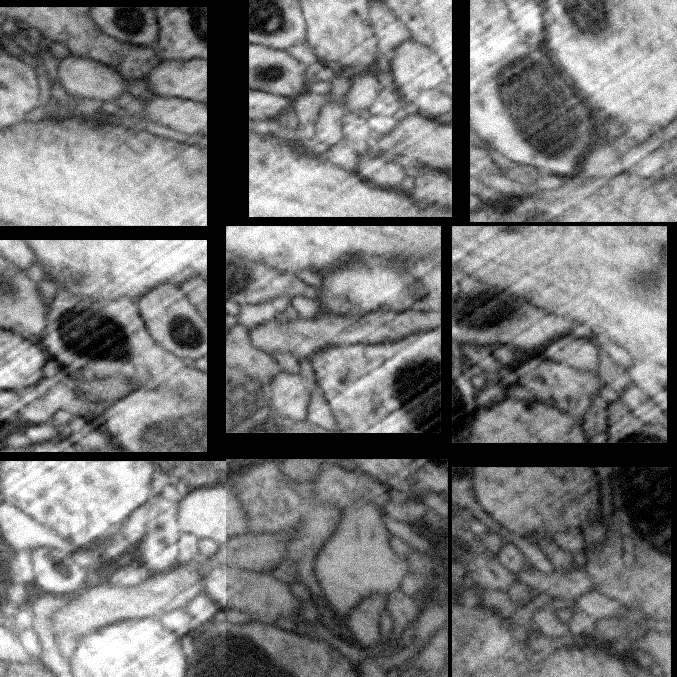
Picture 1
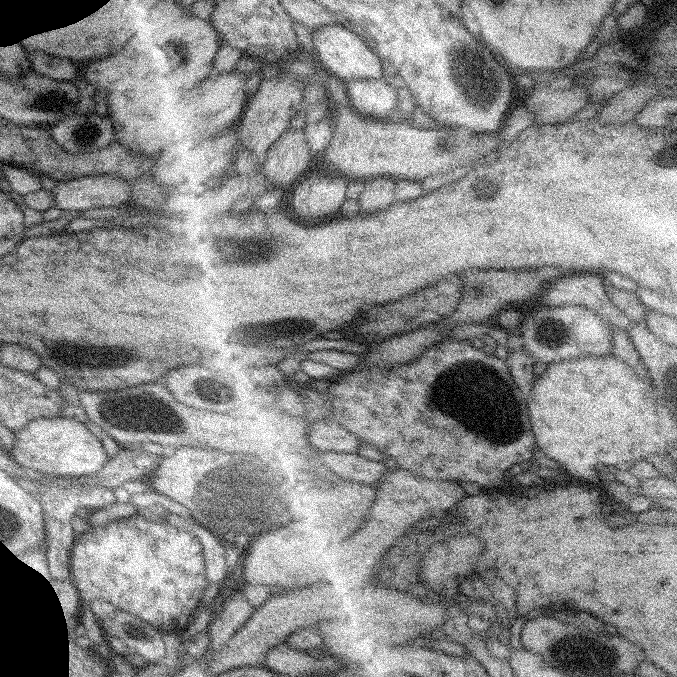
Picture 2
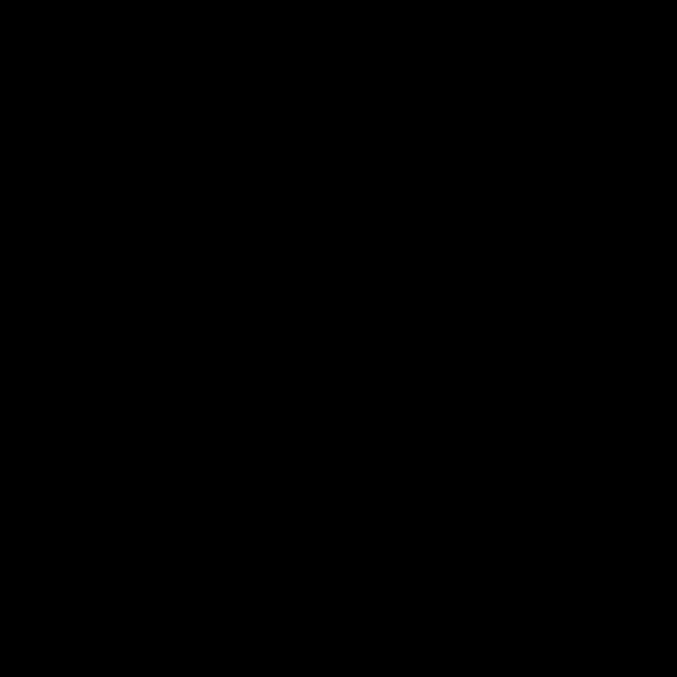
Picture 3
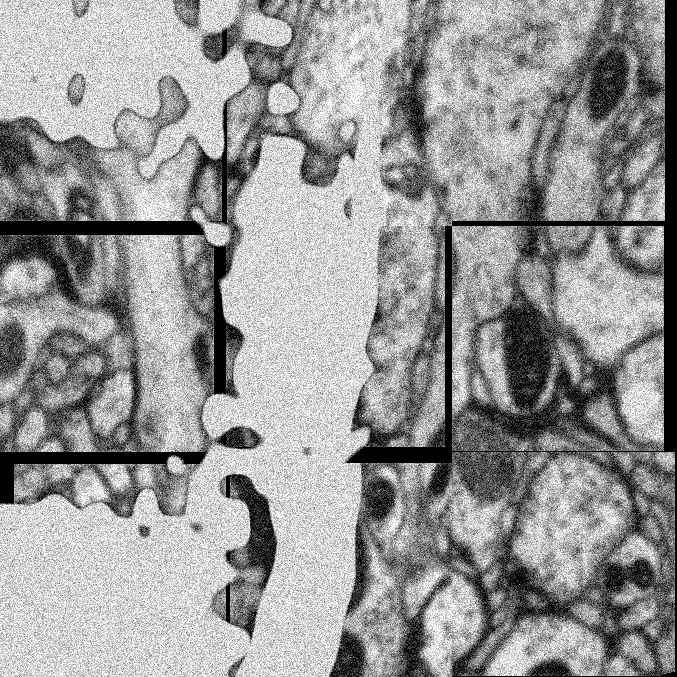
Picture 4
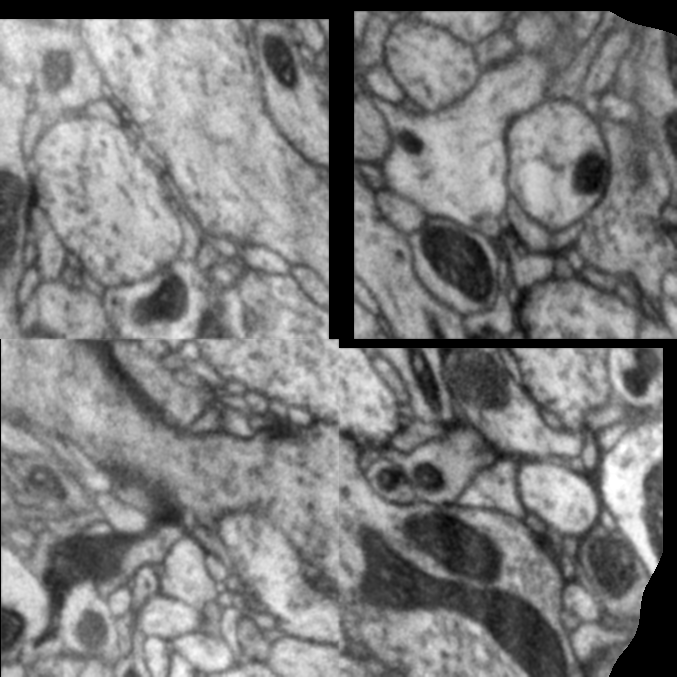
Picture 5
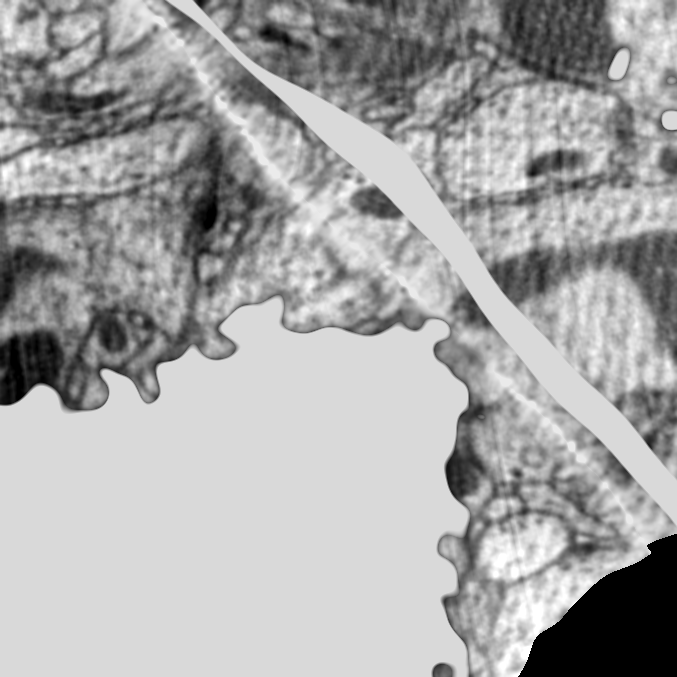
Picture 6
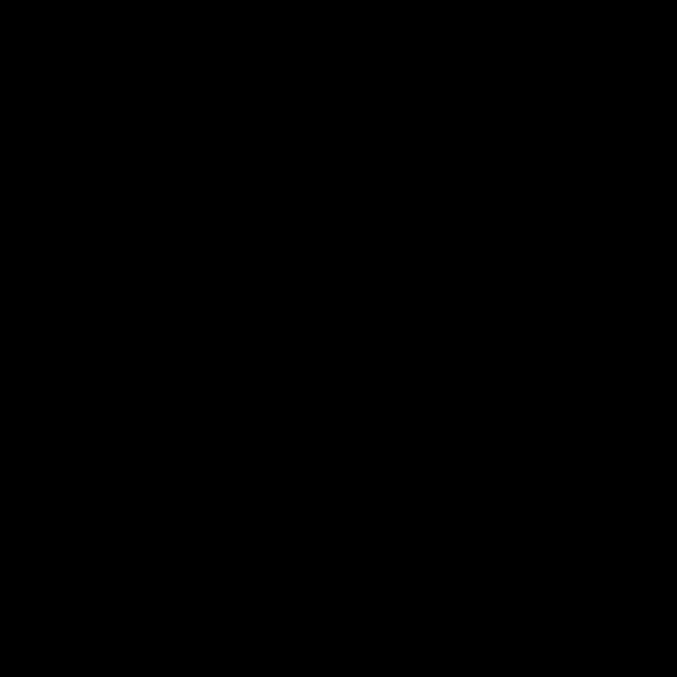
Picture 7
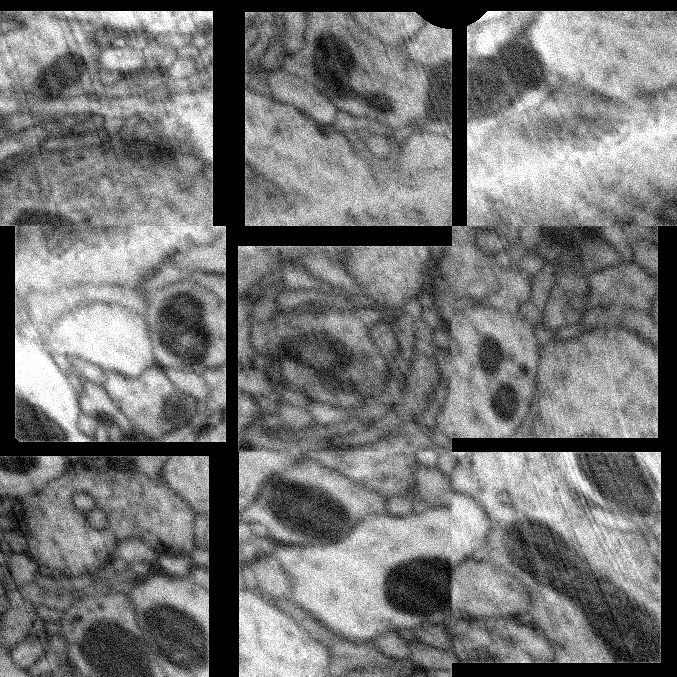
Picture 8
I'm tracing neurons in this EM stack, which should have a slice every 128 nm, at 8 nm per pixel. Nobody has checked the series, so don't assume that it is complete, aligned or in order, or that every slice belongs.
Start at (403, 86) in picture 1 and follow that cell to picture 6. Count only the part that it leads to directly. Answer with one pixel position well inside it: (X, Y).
(67, 32)

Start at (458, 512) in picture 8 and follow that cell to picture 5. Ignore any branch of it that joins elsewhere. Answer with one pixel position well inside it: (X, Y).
(453, 164)

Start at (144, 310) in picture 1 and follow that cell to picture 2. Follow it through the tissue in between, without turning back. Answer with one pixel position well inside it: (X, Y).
(193, 387)

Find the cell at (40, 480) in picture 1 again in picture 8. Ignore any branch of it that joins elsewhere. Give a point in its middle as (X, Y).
(144, 508)

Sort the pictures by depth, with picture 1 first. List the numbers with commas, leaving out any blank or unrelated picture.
1, 2, 4, 5, 6, 8

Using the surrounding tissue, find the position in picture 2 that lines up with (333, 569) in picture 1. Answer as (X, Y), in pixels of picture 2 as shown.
(427, 568)

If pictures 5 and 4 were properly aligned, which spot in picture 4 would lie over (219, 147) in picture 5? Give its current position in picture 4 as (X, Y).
(471, 91)

